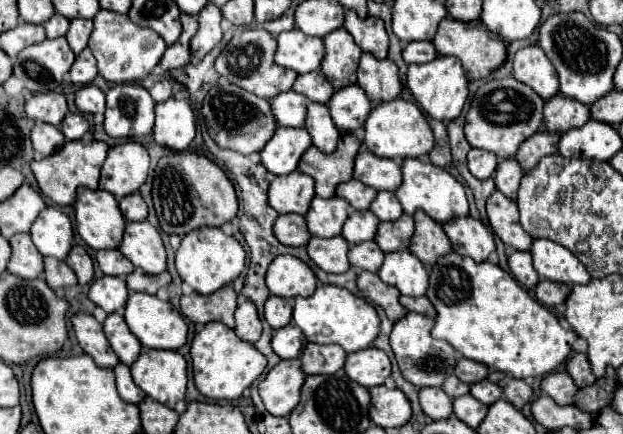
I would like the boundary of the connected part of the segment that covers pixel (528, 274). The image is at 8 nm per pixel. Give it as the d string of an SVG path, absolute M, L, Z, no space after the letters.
M513 252L509 256L509 268L511 268L513 276L517 278L517 282L525 288L533 288L539 282L539 276L533 268L529 252Z

